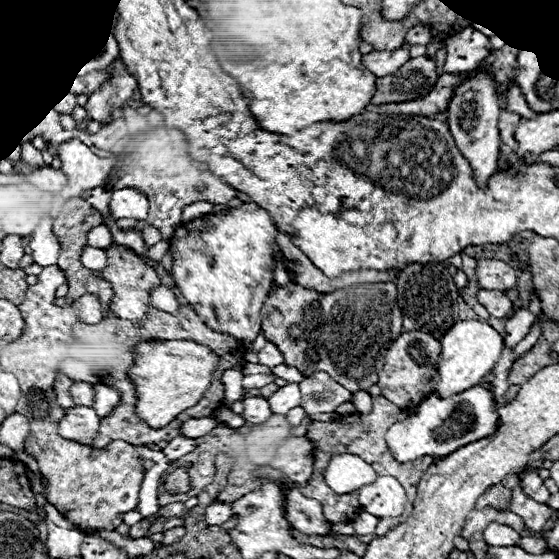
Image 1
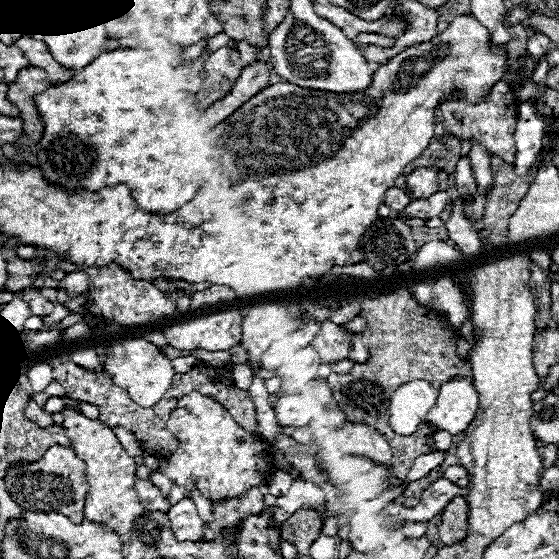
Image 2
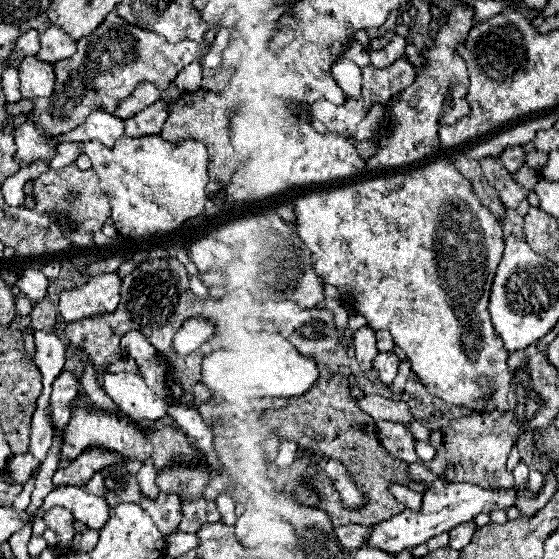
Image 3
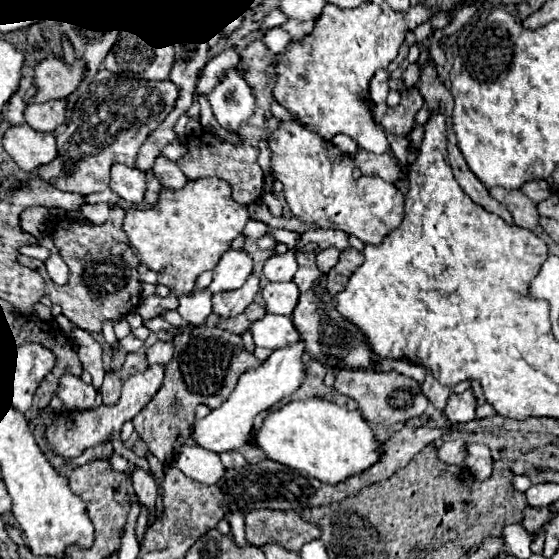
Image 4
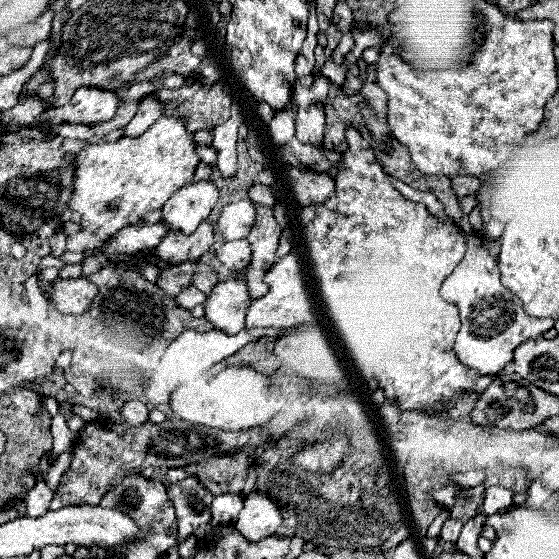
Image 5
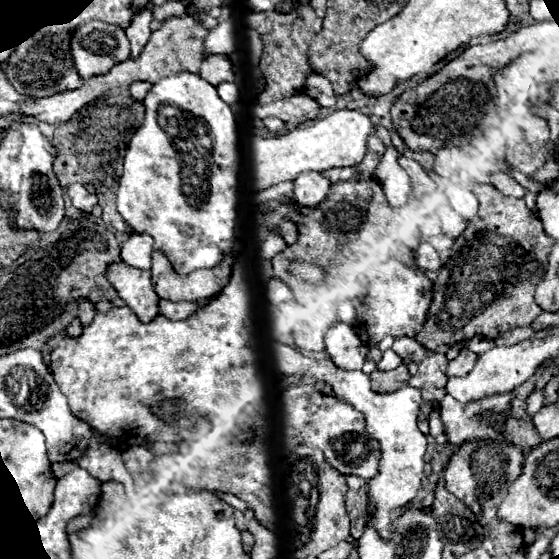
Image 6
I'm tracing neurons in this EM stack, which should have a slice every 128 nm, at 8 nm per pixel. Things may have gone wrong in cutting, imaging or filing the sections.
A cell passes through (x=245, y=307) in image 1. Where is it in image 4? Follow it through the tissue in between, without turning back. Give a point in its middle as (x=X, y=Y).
(x=320, y=186)

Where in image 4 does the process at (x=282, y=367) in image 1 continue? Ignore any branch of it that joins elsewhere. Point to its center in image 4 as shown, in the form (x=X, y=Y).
(x=224, y=430)

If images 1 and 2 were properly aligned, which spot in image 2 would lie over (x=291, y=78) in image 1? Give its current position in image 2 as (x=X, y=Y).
(x=146, y=153)

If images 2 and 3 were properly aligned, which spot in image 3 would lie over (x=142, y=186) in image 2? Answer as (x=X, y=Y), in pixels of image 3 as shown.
(x=462, y=130)

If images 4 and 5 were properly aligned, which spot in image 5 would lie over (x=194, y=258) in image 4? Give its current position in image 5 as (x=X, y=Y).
(x=124, y=205)

